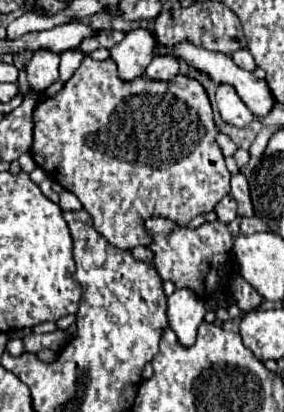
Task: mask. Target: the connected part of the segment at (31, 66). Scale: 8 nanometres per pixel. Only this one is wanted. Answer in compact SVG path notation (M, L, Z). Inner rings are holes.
M37 50L27 64L27 80L33 92L45 92L59 78L59 54L49 50Z

